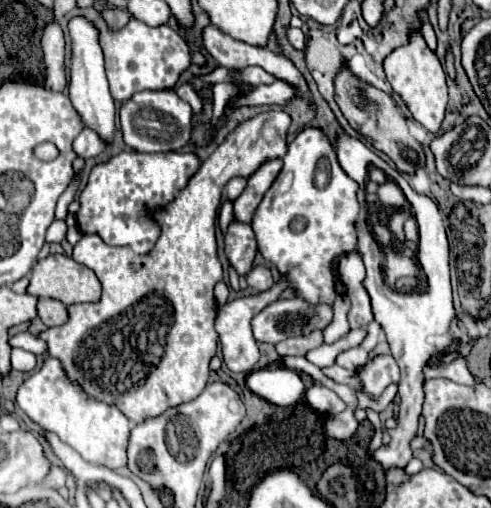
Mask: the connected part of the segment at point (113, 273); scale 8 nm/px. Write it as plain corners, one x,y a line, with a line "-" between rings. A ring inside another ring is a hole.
283,110
261,112
259,116
239,124
199,166
187,186
179,190
167,206
151,212
159,224
159,238
145,256
137,256
129,246
109,246
97,234
83,234
83,238
73,246
73,260
95,272
103,286
103,294
97,302
67,306
67,322
47,328
37,336
47,342
49,356
61,362
65,376
85,388
91,398
117,406
131,422
143,424
173,406
195,400
203,392
209,378
209,360
213,358
219,340
213,326
217,316
213,286
223,278
215,242
221,190
235,176
249,178
265,160
283,158
289,124
291,118

